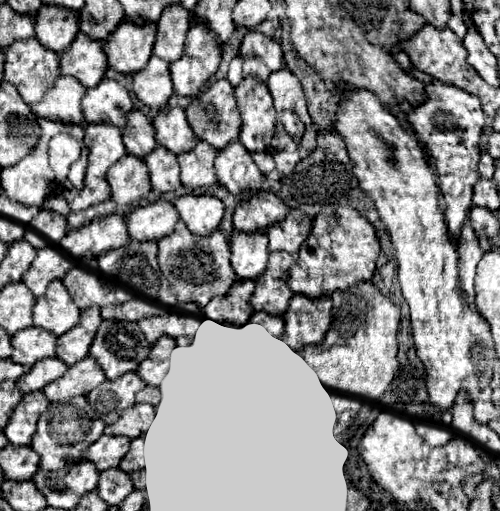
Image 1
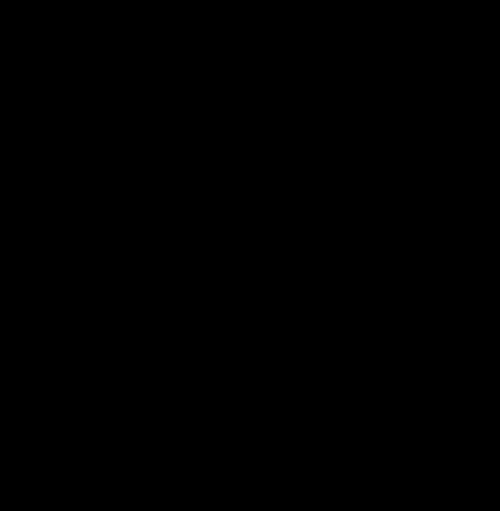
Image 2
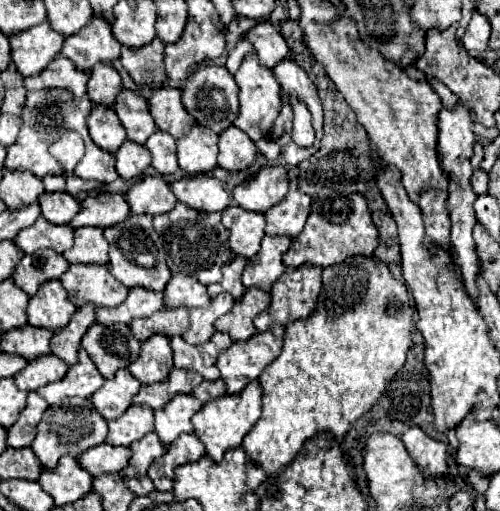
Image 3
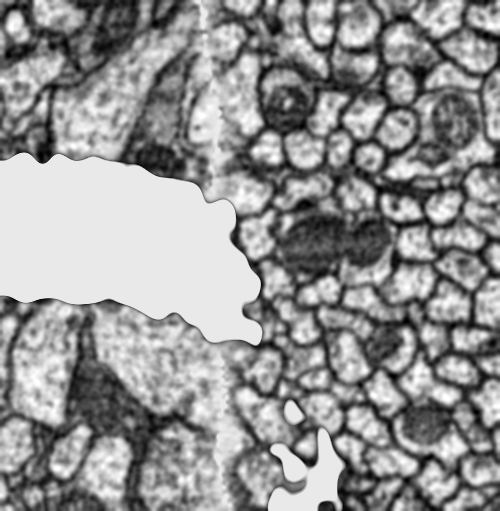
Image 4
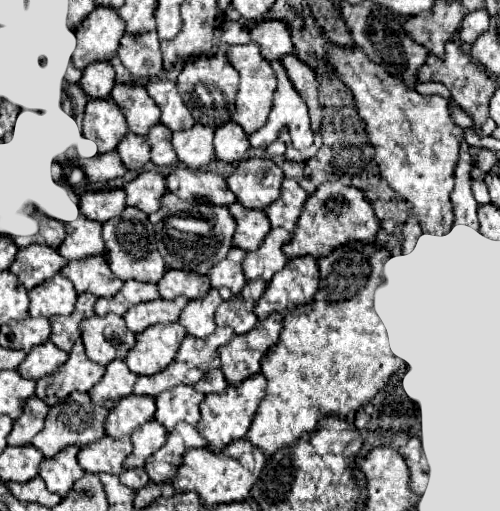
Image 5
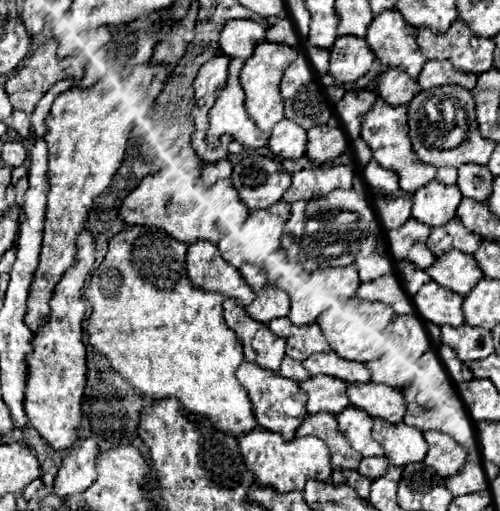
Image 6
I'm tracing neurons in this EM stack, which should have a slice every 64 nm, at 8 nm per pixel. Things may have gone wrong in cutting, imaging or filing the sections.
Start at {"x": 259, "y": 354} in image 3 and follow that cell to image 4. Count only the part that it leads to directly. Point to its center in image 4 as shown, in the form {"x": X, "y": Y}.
{"x": 260, "y": 364}

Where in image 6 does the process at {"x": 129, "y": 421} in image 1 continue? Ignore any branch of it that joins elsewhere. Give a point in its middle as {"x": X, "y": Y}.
{"x": 387, "y": 404}

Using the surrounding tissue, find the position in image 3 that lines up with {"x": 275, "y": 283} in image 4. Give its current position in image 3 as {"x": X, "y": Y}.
{"x": 229, "y": 277}

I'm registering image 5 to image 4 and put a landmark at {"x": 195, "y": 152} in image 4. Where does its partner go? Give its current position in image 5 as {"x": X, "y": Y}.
{"x": 307, "y": 156}

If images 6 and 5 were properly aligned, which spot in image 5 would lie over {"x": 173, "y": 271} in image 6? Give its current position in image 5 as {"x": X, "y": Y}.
{"x": 331, "y": 280}

